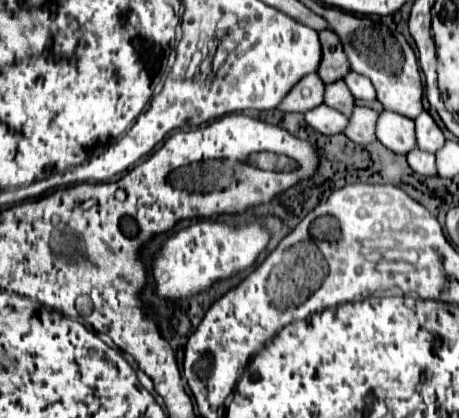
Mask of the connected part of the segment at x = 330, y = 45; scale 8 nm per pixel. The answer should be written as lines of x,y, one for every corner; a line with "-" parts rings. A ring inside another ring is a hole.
321,30
317,34
319,34
319,42
321,42
321,52
323,52
317,74
325,84
329,84
329,82
343,78
349,72
349,64
345,60
339,38
333,36
331,30

